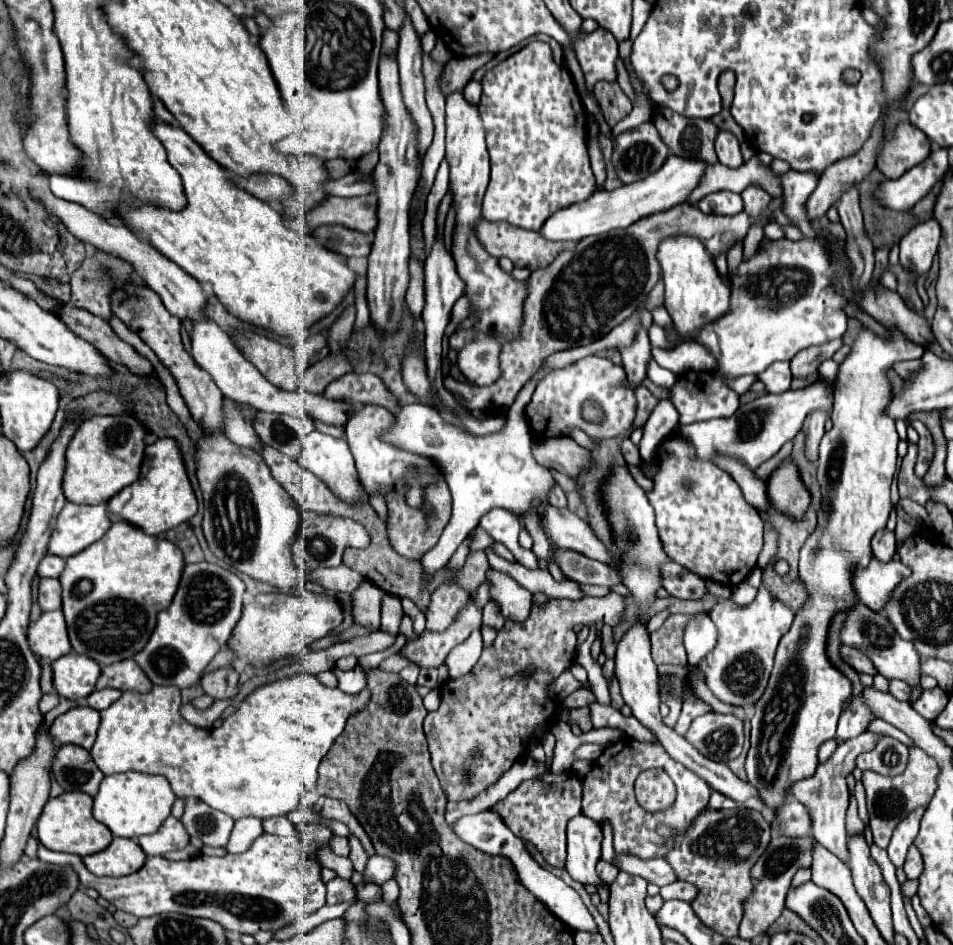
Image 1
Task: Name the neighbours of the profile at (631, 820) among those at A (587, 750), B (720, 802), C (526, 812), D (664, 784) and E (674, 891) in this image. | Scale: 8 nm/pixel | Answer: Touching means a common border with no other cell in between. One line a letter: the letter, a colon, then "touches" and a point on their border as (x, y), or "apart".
A: touches (599, 755)
B: touches (709, 798)
C: touches (581, 796)
D: touches (671, 782)
E: apart

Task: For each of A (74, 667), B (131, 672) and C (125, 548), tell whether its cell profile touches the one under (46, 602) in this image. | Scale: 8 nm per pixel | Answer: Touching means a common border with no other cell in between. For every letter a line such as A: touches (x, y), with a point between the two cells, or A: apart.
A: apart
B: apart
C: touches (61, 592)

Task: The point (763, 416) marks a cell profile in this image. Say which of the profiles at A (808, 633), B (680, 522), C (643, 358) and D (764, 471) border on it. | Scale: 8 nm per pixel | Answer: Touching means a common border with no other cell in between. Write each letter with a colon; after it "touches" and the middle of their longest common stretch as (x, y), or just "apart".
A: touches (833, 396)
B: touches (693, 446)
C: apart
D: touches (773, 455)

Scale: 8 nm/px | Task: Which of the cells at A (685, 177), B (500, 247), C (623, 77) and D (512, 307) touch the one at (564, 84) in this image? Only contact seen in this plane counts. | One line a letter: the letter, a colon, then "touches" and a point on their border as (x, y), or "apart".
A: touches (567, 207)
B: touches (510, 224)
C: apart
D: touches (489, 158)

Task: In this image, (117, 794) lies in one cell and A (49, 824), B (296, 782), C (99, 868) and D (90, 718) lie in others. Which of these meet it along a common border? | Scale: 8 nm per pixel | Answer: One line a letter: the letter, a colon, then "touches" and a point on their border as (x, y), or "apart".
A: touches (98, 820)
B: touches (146, 774)
C: touches (125, 837)
D: apart

